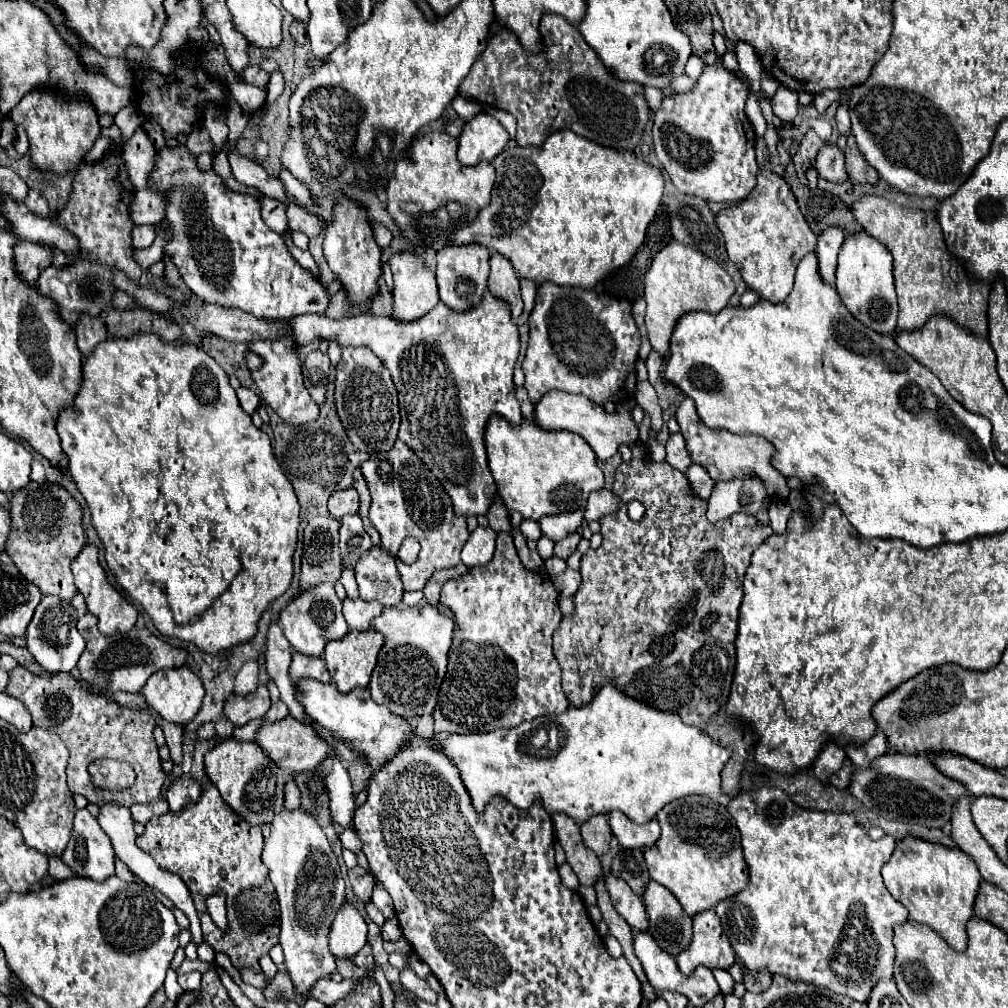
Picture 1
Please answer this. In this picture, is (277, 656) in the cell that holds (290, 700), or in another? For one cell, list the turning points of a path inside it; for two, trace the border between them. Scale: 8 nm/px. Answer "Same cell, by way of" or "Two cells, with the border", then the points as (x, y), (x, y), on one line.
Same cell, by way of (282, 678)

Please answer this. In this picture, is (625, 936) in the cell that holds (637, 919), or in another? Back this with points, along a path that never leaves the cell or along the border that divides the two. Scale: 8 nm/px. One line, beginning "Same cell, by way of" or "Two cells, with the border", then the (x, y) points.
Two cells, with the border (604, 878), (606, 890), (616, 912), (630, 925), (635, 935)

